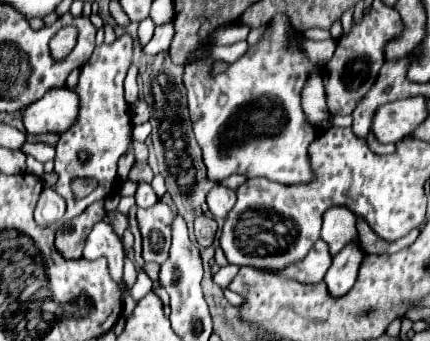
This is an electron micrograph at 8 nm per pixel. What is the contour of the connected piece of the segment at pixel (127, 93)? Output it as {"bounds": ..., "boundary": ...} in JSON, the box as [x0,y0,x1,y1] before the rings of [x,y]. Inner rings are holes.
{"bounds":[124,68,138,105],"boundary":[[[129,68],[127,76],[124,81],[124,97],[129,105],[132,105],[138,100],[138,83],[137,83],[138,69]]]}

